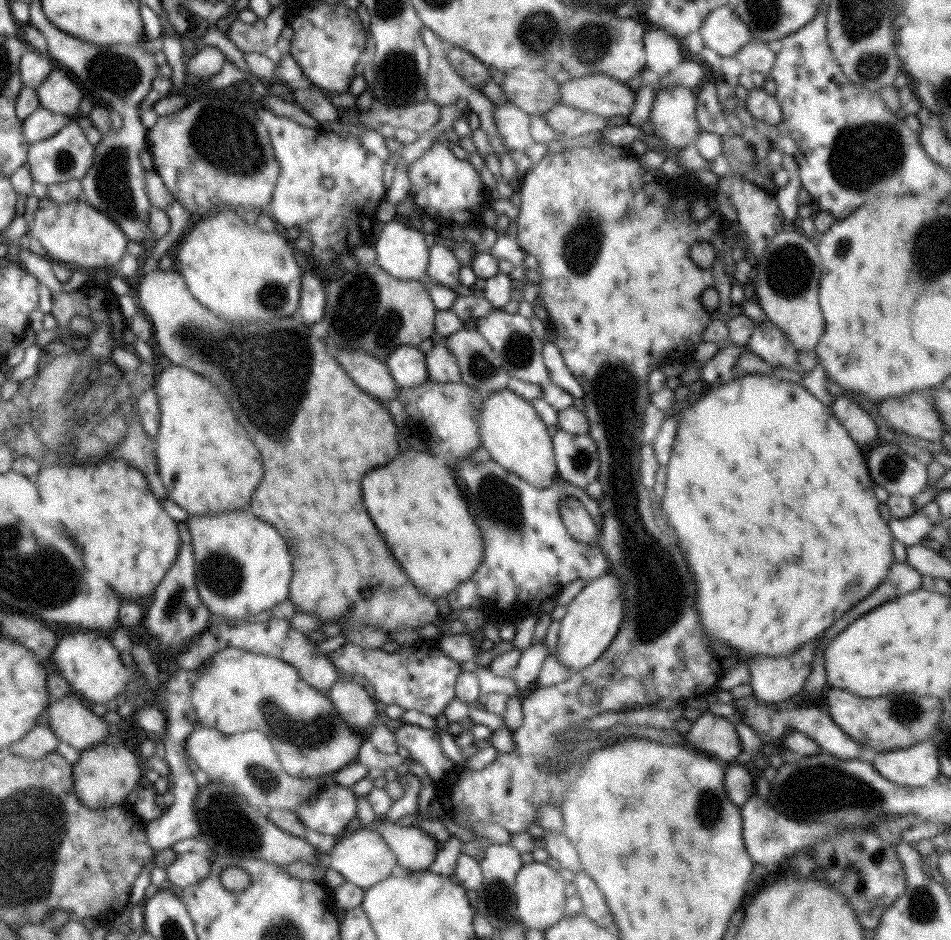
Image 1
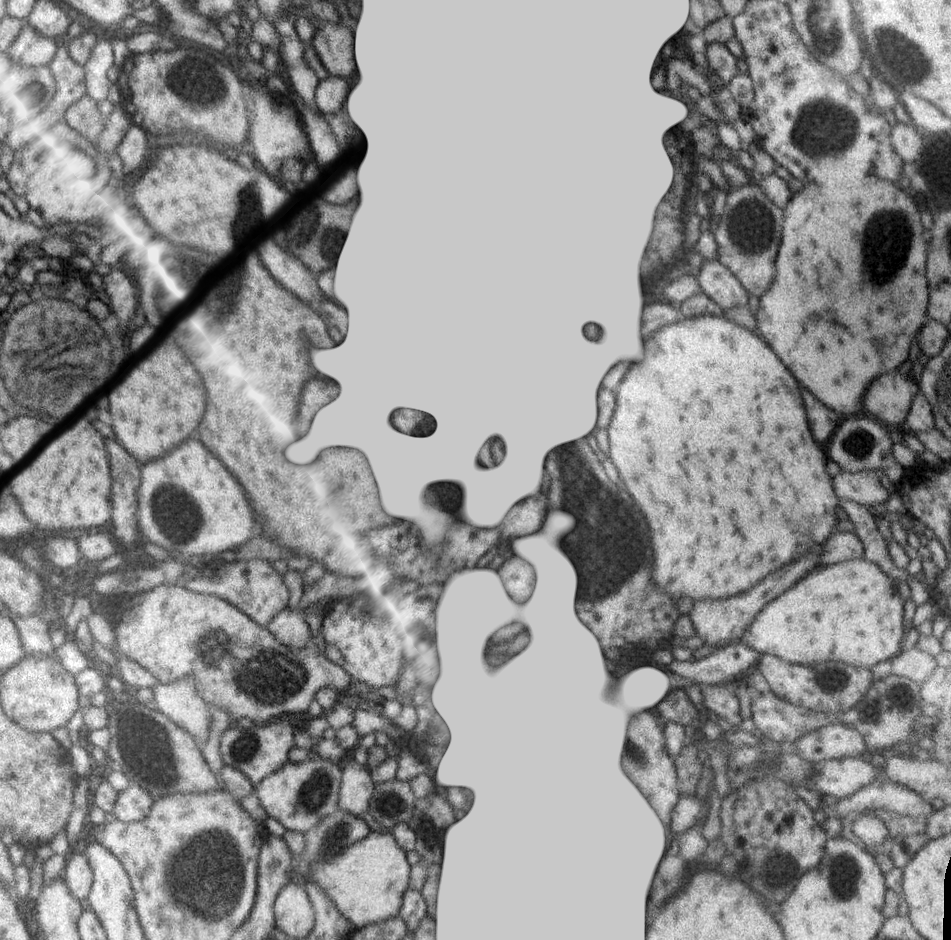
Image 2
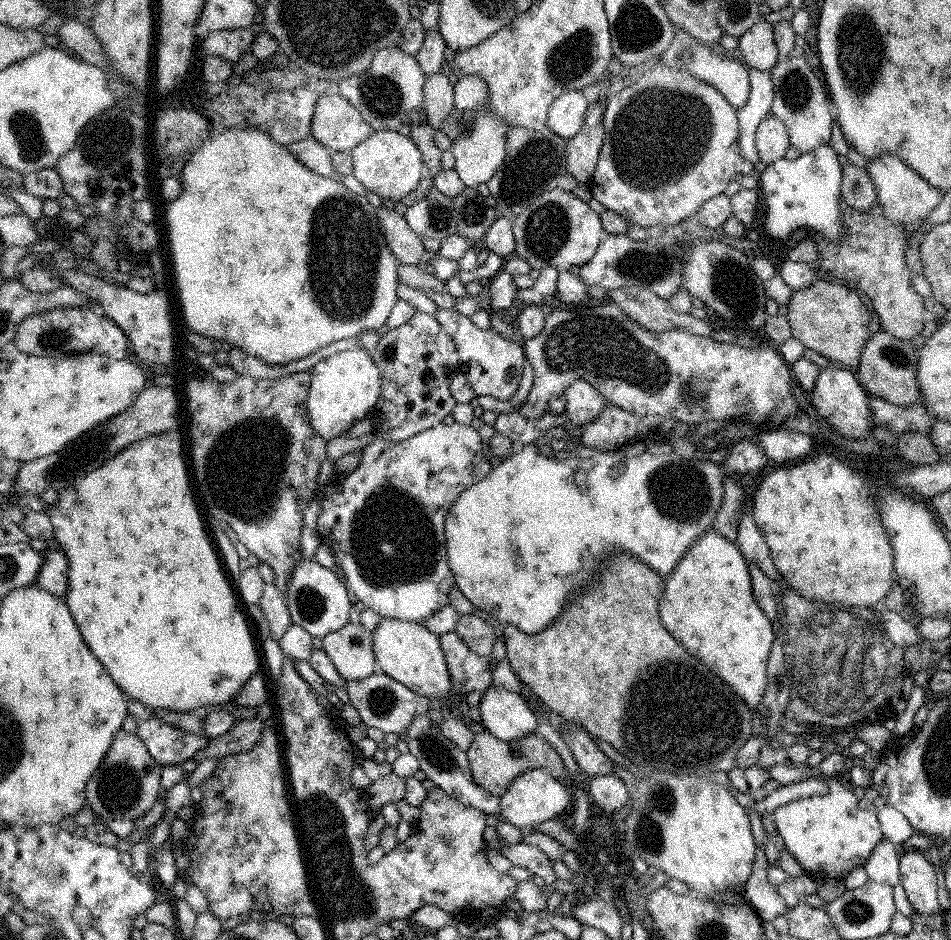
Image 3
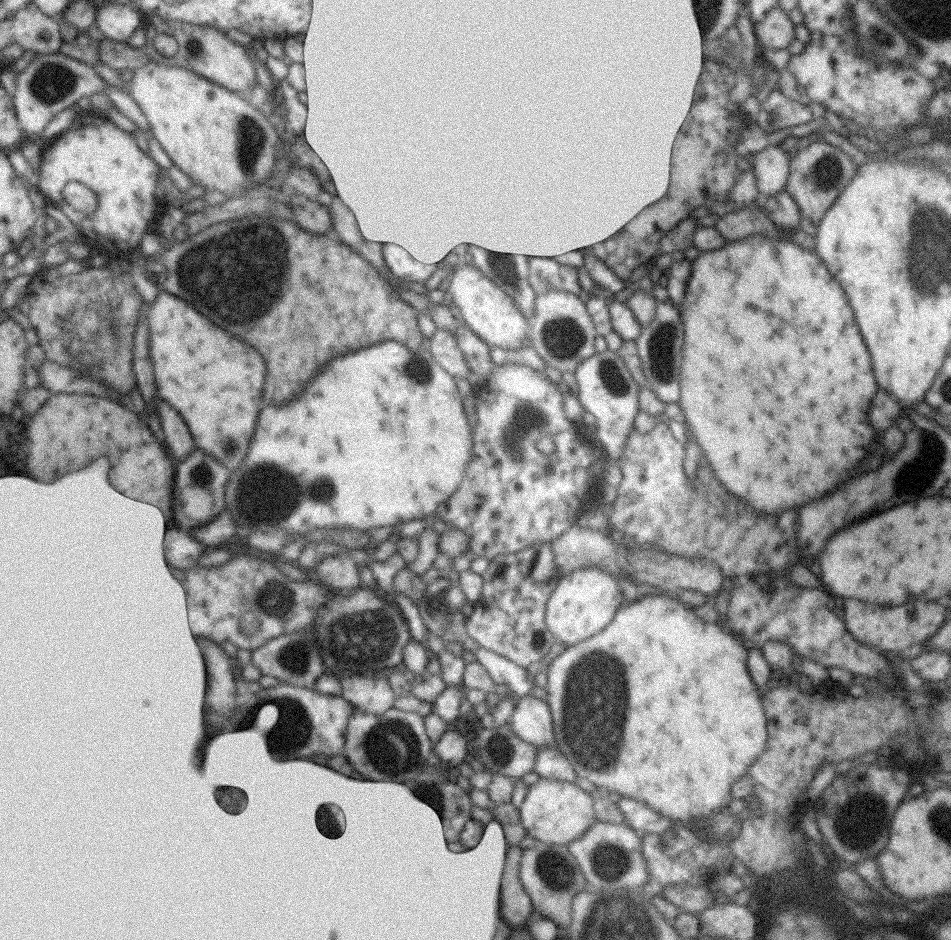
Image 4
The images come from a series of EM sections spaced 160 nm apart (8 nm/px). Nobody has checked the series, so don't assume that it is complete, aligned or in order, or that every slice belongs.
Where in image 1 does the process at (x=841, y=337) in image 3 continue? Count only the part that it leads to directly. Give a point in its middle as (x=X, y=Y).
(x=104, y=776)

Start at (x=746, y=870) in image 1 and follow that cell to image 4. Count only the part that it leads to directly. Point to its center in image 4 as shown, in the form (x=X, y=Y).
(x=659, y=708)

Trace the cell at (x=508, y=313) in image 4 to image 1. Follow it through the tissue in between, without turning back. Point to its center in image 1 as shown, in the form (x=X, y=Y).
(x=510, y=428)

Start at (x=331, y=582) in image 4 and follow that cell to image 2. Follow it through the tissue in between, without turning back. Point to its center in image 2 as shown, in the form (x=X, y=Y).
(x=290, y=628)

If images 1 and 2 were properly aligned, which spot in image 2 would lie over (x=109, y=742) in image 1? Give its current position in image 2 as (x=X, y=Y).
(x=44, y=674)

